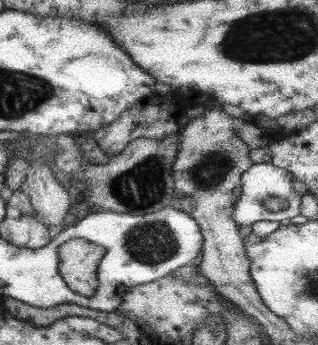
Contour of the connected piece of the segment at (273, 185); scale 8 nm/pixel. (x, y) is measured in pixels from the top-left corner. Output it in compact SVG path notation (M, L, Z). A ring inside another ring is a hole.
M269 161L253 163L240 178L240 198L234 203L231 219L238 227L252 226L256 221L282 221L292 219L299 215L301 196L292 189L292 176L281 167L271 165ZM267 197L275 197L286 201L288 207L282 211L268 211L264 207L264 200Z

